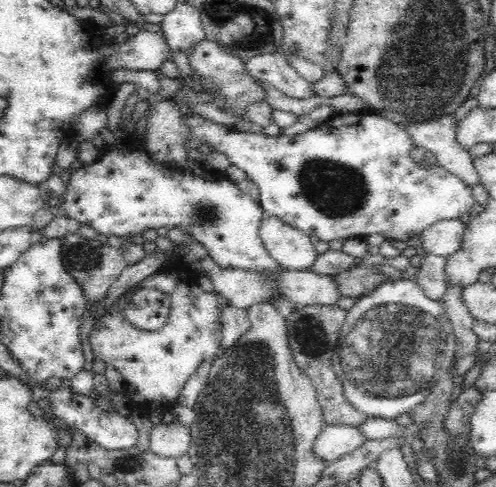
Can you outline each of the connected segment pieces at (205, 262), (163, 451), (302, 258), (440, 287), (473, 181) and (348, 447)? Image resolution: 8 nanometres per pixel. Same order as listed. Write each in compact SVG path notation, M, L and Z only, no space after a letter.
M210 257L192 262L187 268L195 275L204 272L214 285L214 293L222 295L235 308L247 311L252 302L260 302L260 298L268 298L268 302L272 302L272 285L258 273L222 269Z
M182 424L154 425L149 434L149 451L161 457L178 458L189 450L191 434Z
M266 214L260 222L259 233L264 247L282 269L307 271L318 256L307 234L276 216Z
M420 251L420 253L422 262L419 269L414 271L416 283L428 299L442 303L444 294L448 290L448 283L445 282L444 275L446 258L423 251Z
M453 114L438 118L432 122L420 122L404 127L411 135L416 146L426 148L433 154L432 160L455 174L466 186L473 189L479 182L479 176L468 150L464 149L456 138L456 121Z
M326 425L315 438L313 453L327 464L356 450L365 441L365 438L361 436L360 428Z

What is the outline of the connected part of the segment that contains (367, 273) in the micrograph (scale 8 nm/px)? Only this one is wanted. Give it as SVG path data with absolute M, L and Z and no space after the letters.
M358 264L351 270L333 276L337 283L339 294L343 297L358 299L369 294L388 280L388 276L377 272L371 266Z

